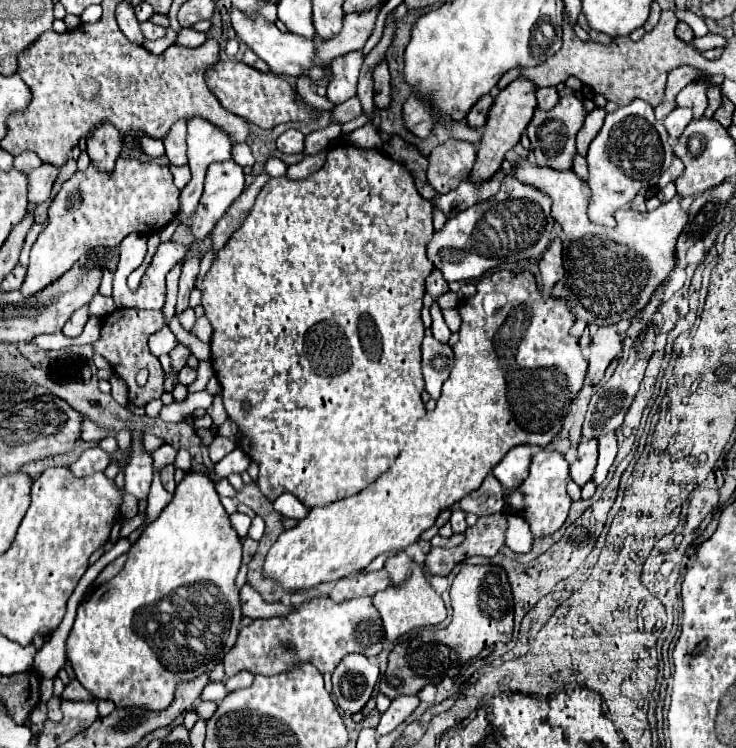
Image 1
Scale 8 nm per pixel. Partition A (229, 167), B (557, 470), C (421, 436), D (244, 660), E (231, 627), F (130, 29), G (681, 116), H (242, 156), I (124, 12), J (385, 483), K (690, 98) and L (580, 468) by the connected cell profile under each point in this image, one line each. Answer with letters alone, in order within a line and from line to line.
A
B
C J
D
E
F I
G
H
K
L

